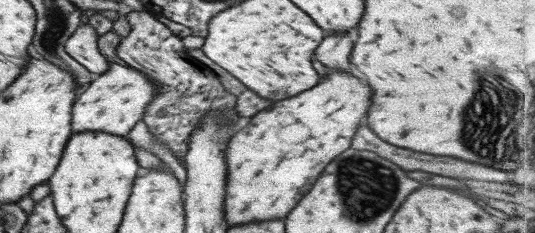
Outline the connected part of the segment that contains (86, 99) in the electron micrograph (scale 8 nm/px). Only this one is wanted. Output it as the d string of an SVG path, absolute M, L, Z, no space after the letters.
M110 62L103 74L77 93L71 110L71 133L93 131L126 137L136 121L142 119L144 110L156 92L157 87L146 74L130 66Z

